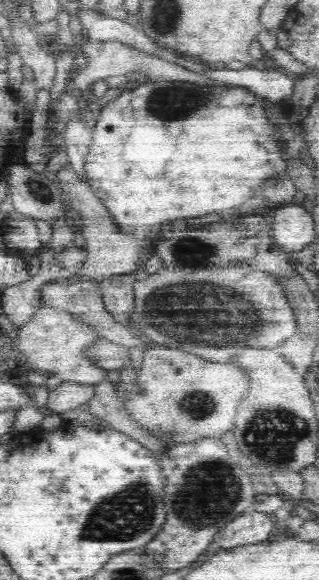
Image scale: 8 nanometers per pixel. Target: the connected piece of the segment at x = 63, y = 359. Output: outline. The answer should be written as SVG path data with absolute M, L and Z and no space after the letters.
M42 306L32 314L31 320L18 326L16 330L17 346L24 358L24 365L45 375L57 375L64 381L80 384L97 384L106 376L106 370L90 363L80 355L80 350L98 337L88 326L77 322L66 311Z

